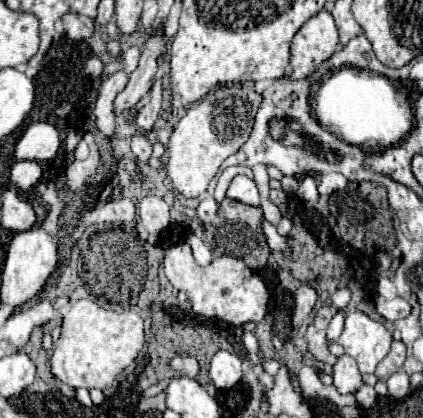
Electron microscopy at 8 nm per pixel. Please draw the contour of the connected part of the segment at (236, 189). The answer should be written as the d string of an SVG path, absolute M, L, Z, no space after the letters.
M235 176L231 180L231 184L229 184L227 196L231 200L237 200L237 202L243 202L243 204L249 204L249 206L261 206L261 198L259 198L257 186L247 176Z

